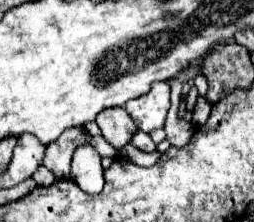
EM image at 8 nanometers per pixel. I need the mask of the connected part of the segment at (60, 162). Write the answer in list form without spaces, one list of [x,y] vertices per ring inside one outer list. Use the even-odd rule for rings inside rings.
[[[72,127],[70,131],[62,133],[54,143],[46,147],[46,155],[42,165],[48,167],[58,179],[70,177],[70,159],[78,145],[88,143],[88,133],[84,133],[78,127]]]

